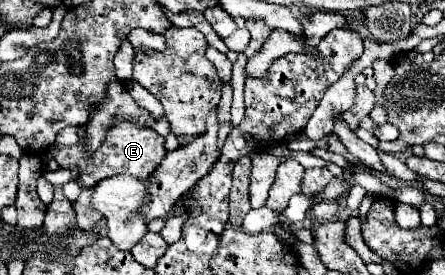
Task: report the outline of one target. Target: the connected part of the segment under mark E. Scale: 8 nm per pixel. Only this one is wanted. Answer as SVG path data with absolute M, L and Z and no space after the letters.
M115 122L109 132L107 132L107 140L101 144L101 148L89 158L85 148L83 148L83 134L85 134L85 126L79 128L79 142L75 146L49 146L47 148L47 154L49 158L57 160L57 164L61 168L71 168L71 166L77 166L79 168L79 186L83 188L89 188L89 186L95 186L95 182L103 180L103 178L109 178L109 176L115 176L115 174L131 174L131 176L137 176L137 178L145 178L147 174L151 174L159 162L165 158L167 150L165 150L165 138L157 132L153 132L151 128L141 128L141 126L135 126L131 122Z

